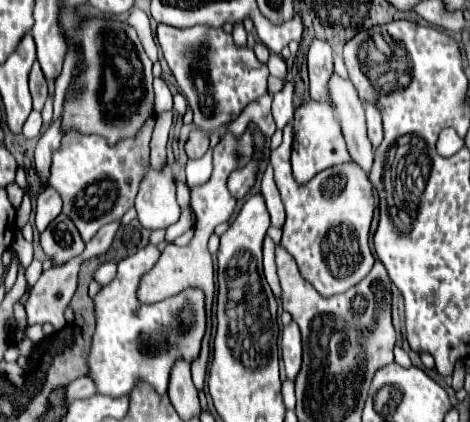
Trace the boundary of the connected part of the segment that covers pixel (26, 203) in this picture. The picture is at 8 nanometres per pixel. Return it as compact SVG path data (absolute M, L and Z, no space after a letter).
M29 191L24 193L24 197L21 205L16 210L16 227L23 227L29 220L29 216L31 213L31 198Z

